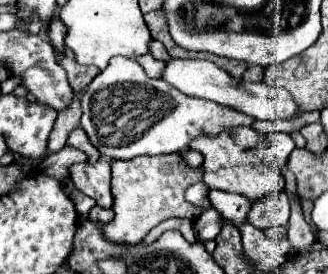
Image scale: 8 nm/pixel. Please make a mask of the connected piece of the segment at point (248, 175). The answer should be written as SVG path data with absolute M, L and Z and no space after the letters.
M242 125L224 129L224 133L194 137L190 141L190 147L204 155L204 163L202 163L204 183L208 183L210 189L238 193L238 195L246 197L250 203L254 203L256 199L262 199L274 191L282 191L284 189L282 173L270 169L266 163L262 163L256 157L258 139L260 139L260 135L252 127L242 127Z

